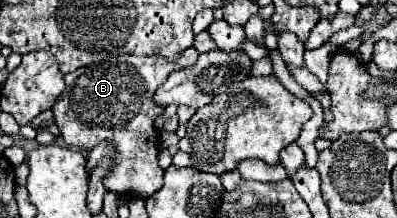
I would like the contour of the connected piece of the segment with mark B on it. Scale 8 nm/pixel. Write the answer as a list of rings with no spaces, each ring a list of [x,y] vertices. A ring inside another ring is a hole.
[[[194,47],[186,49],[180,55],[180,61],[162,61],[162,57],[138,57],[138,55],[120,55],[120,57],[112,57],[112,59],[104,59],[100,63],[92,63],[84,69],[76,69],[68,75],[64,75],[66,81],[66,89],[64,93],[56,99],[52,113],[54,113],[54,121],[60,129],[60,135],[64,139],[66,145],[70,147],[78,147],[82,151],[90,151],[92,147],[100,145],[100,143],[110,143],[114,147],[114,161],[110,165],[110,171],[104,175],[104,187],[120,197],[126,199],[148,199],[152,197],[160,187],[162,187],[162,167],[158,165],[158,129],[154,127],[154,121],[158,117],[162,117],[164,107],[156,105],[152,95],[154,91],[166,81],[166,77],[182,67],[194,65],[198,59],[198,51]]]

